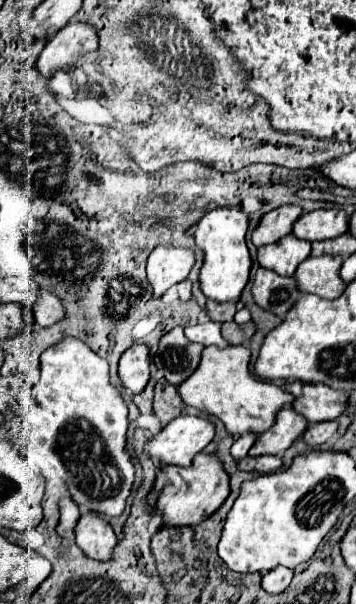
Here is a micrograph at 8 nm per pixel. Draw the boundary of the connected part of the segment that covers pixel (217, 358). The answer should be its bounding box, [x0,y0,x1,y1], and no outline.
[178,345,294,437]

